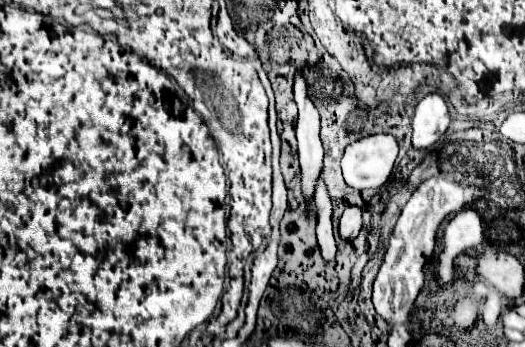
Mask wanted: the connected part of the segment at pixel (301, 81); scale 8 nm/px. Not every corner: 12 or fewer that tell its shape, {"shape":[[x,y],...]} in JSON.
{"shape":[[295,76],[301,192],[313,204],[323,168],[319,112]]}

